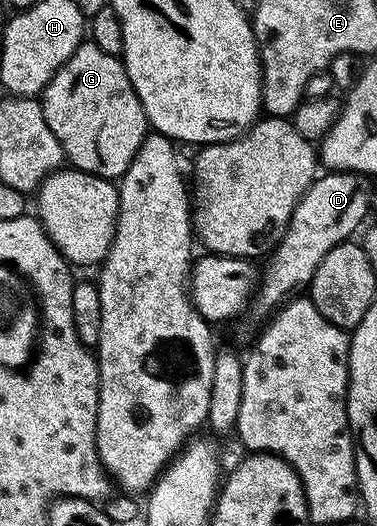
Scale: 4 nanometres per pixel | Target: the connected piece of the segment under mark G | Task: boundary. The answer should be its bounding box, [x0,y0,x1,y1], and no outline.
[40,42,147,181]

